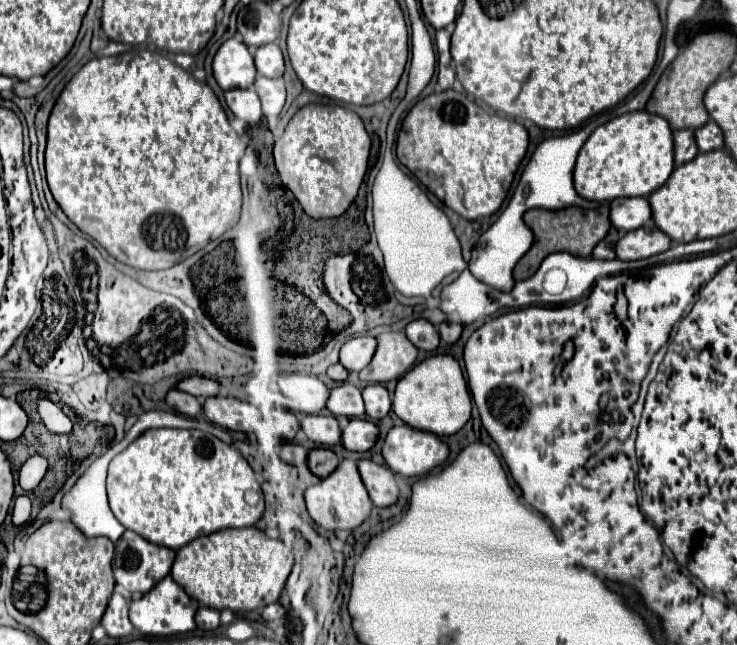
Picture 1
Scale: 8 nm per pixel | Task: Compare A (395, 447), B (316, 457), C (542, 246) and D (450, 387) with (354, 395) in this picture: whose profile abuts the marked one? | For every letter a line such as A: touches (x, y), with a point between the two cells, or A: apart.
A: apart
B: apart
C: apart
D: apart

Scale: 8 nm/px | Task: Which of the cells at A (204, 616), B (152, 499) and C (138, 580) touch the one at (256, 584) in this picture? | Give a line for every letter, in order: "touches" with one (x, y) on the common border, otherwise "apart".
A: touches (211, 607)
B: touches (214, 532)
C: touches (173, 561)

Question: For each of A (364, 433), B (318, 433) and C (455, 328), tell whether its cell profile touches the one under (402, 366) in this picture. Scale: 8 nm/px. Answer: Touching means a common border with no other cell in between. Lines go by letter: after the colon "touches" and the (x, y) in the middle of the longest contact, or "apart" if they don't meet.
A: apart
B: apart
C: apart

